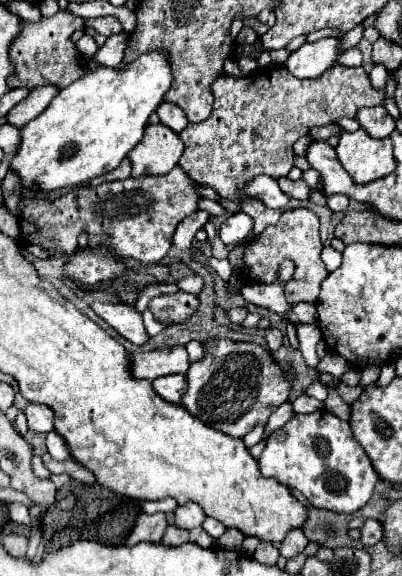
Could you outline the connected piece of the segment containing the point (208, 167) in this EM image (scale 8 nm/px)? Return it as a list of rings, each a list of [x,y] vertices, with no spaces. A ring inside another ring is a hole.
[[[270,65],[266,69],[258,69],[256,73],[248,77],[232,77],[232,75],[218,75],[218,79],[210,87],[214,95],[214,109],[206,121],[200,125],[188,125],[182,133],[180,139],[184,141],[184,153],[180,157],[180,167],[198,183],[210,185],[220,197],[228,201],[236,201],[240,205],[240,211],[250,215],[254,219],[254,233],[250,241],[234,247],[228,255],[228,261],[234,271],[238,271],[244,265],[244,251],[250,247],[250,243],[256,241],[256,237],[268,227],[276,225],[280,219],[282,211],[266,207],[260,199],[252,199],[244,195],[244,187],[248,185],[250,179],[258,175],[270,175],[274,179],[288,175],[292,165],[294,165],[294,155],[292,155],[292,145],[302,137],[308,135],[310,129],[338,123],[342,117],[356,117],[356,111],[364,107],[374,107],[382,105],[386,91],[384,89],[374,89],[370,83],[368,73],[362,67],[342,67],[338,65],[336,69],[330,69],[330,75],[322,75],[320,79],[296,79],[284,65]]]

